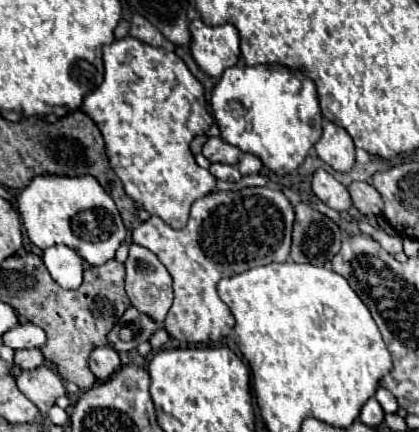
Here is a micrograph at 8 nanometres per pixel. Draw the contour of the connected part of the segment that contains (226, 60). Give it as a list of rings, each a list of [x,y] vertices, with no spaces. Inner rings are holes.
[[[200,18],[192,20],[192,56],[210,76],[218,78],[240,58],[240,34],[232,24],[206,26]]]

